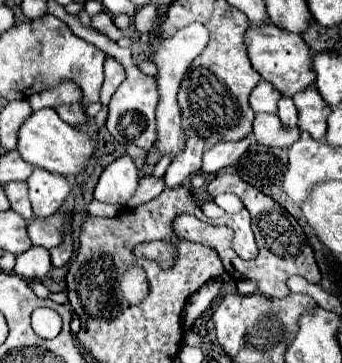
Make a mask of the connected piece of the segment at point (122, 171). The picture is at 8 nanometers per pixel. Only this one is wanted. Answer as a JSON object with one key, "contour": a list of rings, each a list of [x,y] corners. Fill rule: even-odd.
{"contour":[[[129,155],[115,159],[99,177],[95,187],[95,199],[101,203],[125,205],[137,189],[137,167]]]}

